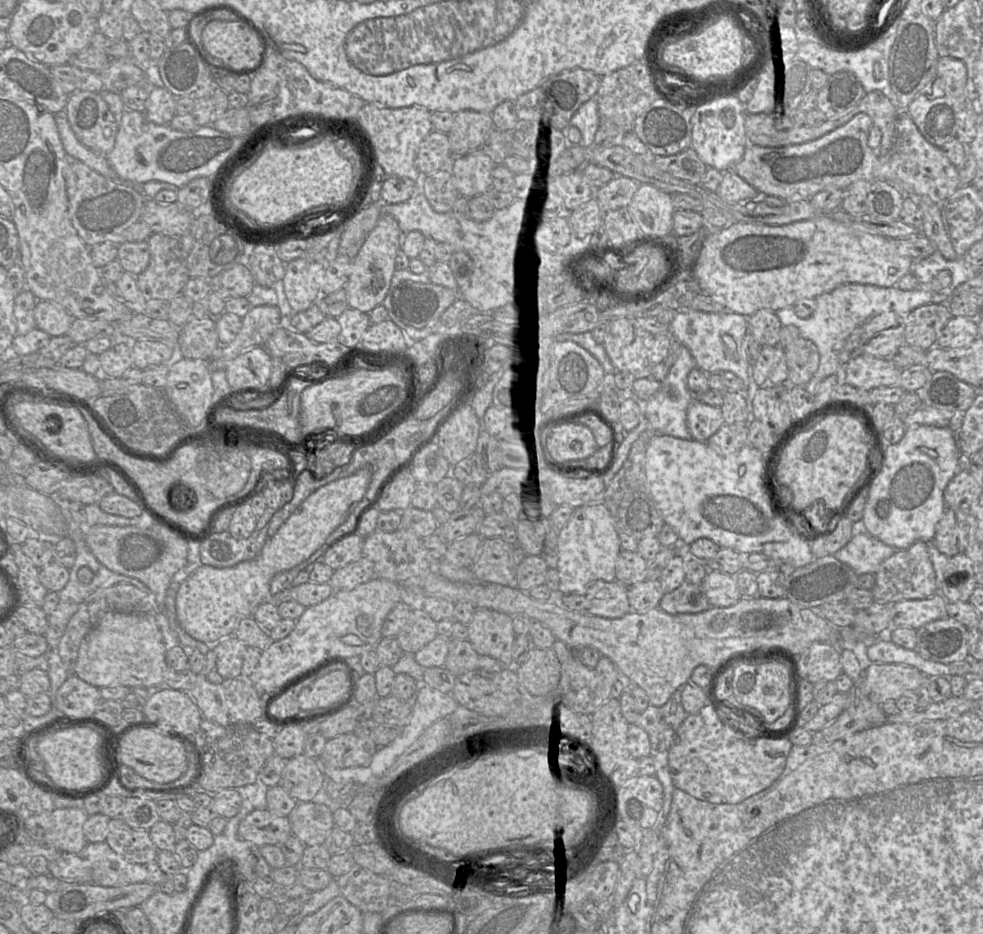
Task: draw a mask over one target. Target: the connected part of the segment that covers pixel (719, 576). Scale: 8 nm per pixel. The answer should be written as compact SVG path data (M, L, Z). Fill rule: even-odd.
M708 571L700 586L711 607L729 607L743 598L735 576L719 571Z

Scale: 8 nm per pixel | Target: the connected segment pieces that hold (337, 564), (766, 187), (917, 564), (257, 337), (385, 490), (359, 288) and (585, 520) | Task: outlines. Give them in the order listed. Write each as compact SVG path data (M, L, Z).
M356 533L348 534L333 543L322 557L322 562L336 570L363 556L364 538Z
M859 113L845 125L810 142L783 147L749 144L742 159L731 171L754 187L760 197L774 196L785 201L798 201L810 200L826 189L844 191L857 181L875 179L877 153L868 144L871 126L871 118Z
M916 542L907 549L897 550L881 563L875 574L876 584L872 589L875 602L894 604L906 599L925 599L938 592L928 543L925 542Z
M256 306L242 318L242 326L236 337L224 347L221 346L210 361L210 369L212 372L217 369L226 369L230 361L237 356L253 347L263 347L268 338L279 328L289 328L289 317L283 317L277 306Z
M409 467L400 470L389 482L385 482L373 506L380 512L402 512L411 506L416 483Z
M381 215L352 261L348 280L344 287L349 308L368 314L375 307L382 305L396 271L395 260L400 250L401 241L402 231L397 221L390 215Z
M603 502L574 508L569 520L558 532L556 568L559 586L552 600L566 594L584 594L598 580L616 580L616 561L621 550L618 527Z

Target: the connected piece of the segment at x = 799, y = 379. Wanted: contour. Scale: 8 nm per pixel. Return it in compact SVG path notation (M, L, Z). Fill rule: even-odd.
M793 325L783 326L779 344L785 354L790 385L806 385L819 367L819 351L810 340L805 339Z

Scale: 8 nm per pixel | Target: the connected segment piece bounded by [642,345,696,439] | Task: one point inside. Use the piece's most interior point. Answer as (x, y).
(665, 412)

